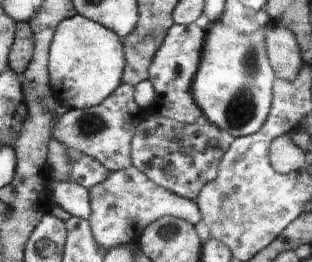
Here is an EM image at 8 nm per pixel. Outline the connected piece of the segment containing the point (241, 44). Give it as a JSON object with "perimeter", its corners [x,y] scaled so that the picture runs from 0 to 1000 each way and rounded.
{"perimeter":[[[705,80],[673,95],[635,271],[615,305],[622,385],[667,462],[750,527],[821,508],[859,447],[881,302],[853,202],[853,99],[808,126],[763,126]]]}

